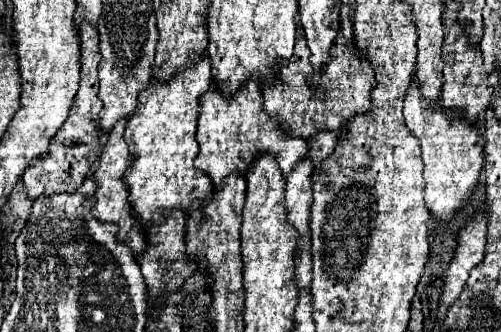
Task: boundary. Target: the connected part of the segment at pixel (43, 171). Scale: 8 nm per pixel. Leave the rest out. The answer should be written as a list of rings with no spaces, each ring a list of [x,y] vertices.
[[[84,26],[84,30],[80,30],[80,40],[82,40],[80,42],[80,62],[82,62],[80,88],[78,88],[78,94],[74,96],[74,104],[70,108],[68,120],[50,140],[48,152],[34,158],[32,166],[22,176],[26,194],[32,202],[44,194],[62,194],[62,192],[72,194],[74,190],[78,190],[86,180],[100,152],[100,140],[98,140],[100,132],[96,130],[96,118],[98,118],[98,112],[102,110],[98,100],[98,72],[96,72],[100,64],[98,30],[92,30],[92,26]]]

